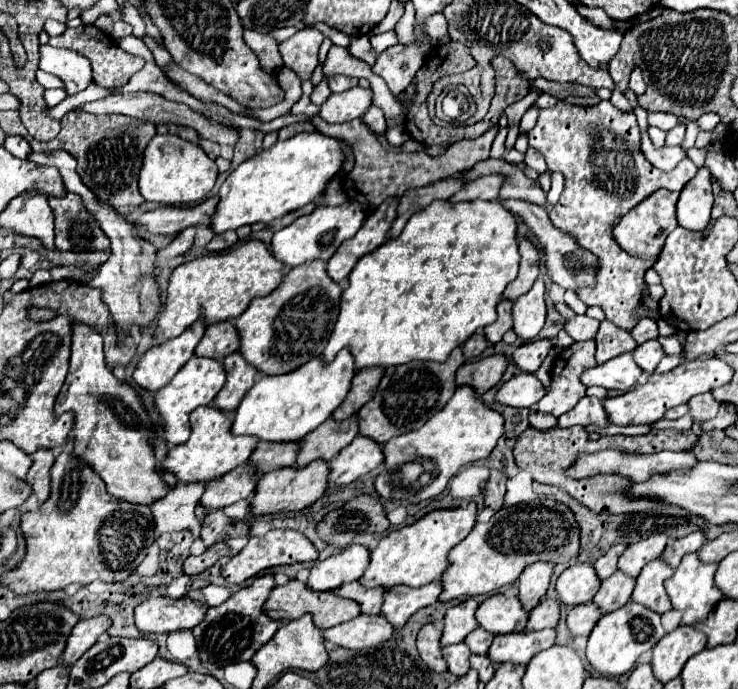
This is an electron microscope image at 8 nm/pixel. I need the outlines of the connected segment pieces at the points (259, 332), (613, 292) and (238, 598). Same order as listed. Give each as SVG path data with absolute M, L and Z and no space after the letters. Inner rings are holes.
M312 261L290 269L268 297L256 297L240 319L234 319L234 327L240 335L238 353L262 375L296 371L310 359L322 355L338 319L340 295L342 287L328 279L326 263Z
M558 101L554 107L544 109L538 113L538 123L536 129L532 129L528 133L528 143L530 147L538 149L546 163L548 169L552 171L560 171L564 175L564 191L560 195L558 205L550 211L550 221L556 229L572 235L576 239L576 243L580 245L580 249L592 251L598 257L598 271L596 271L596 285L594 287L578 287L576 295L588 305L598 305L604 313L606 319L612 321L614 325L618 325L620 329L632 331L636 327L636 323L640 321L640 317L634 313L640 305L644 305L648 309L648 317L652 317L652 311L656 309L656 301L650 297L650 293L644 287L644 271L648 267L654 265L654 261L646 261L646 259L636 259L630 257L624 249L620 249L620 245L614 241L612 229L614 225L622 219L624 213L628 213L632 207L636 207L638 203L642 203L642 199L646 199L648 195L652 195L652 191L658 189L668 189L668 191L682 191L682 187L694 179L696 175L696 165L690 159L682 159L670 173L658 171L656 167L652 167L642 151L640 151L640 131L638 131L638 123L636 123L636 115L630 113L622 113L616 111L616 107L612 107L610 101L600 101L598 105L588 105L588 107L580 107L580 105L570 105L568 101Z
M262 575L252 585L232 593L230 599L224 601L222 605L210 607L206 611L204 619L192 629L202 663L214 663L218 667L226 667L232 663L248 661L262 645L266 645L274 637L280 623L264 615L264 611L260 611L272 589L274 589L274 577Z

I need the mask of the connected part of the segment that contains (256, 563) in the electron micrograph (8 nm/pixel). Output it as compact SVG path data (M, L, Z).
M272 529L268 531L264 537L250 537L246 547L242 549L242 553L238 557L232 557L230 561L226 561L220 569L222 577L228 583L244 583L246 579L258 575L264 569L276 567L276 565L294 565L294 563L306 563L306 561L316 561L318 559L318 551L314 549L314 545L308 541L306 535L298 533L298 531L290 531L290 529Z

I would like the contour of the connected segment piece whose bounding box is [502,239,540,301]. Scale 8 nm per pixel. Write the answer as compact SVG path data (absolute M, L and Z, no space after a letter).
M520 239L518 241L518 251L520 251L520 273L518 277L504 289L504 299L516 301L520 295L528 293L538 279L538 261L540 261L540 251L528 241Z

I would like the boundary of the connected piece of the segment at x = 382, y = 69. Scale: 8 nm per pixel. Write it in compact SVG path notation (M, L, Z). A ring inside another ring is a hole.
M398 43L378 55L372 71L386 81L388 89L396 97L412 83L416 71L424 65L427 58L426 53L428 53L426 45L424 47L404 47Z

